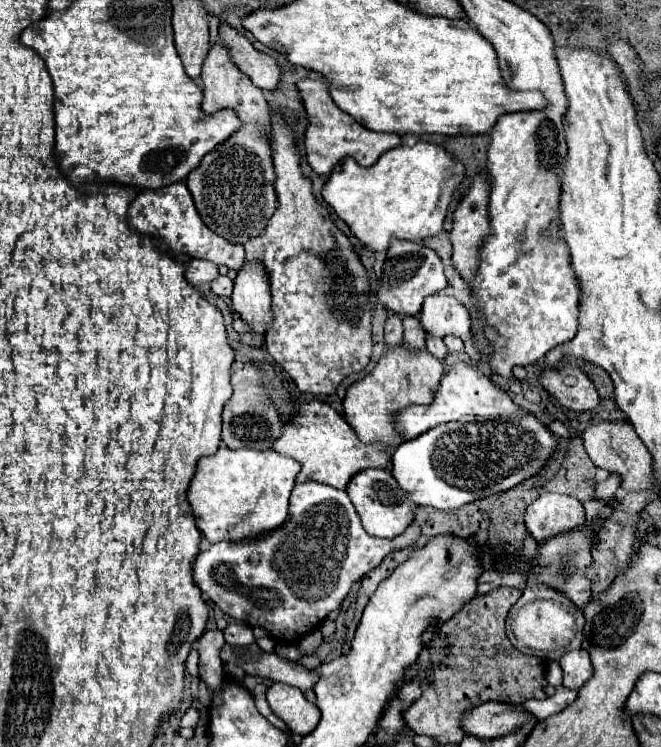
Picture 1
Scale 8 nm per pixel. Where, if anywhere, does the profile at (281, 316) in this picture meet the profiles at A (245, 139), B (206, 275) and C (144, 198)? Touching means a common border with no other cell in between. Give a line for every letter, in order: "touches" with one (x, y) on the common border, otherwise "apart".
A: touches (274, 181)
B: apart
C: touches (244, 252)

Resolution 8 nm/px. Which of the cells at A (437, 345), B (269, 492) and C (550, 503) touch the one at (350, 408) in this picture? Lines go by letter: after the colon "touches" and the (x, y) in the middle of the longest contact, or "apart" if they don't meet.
A: touches (433, 355)
B: apart
C: apart

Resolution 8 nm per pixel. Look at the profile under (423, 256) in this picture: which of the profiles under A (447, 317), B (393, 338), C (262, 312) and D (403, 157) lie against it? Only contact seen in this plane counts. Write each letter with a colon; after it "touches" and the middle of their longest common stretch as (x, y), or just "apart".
A: touches (423, 301)
B: touches (395, 315)
C: apart
D: touches (402, 239)

